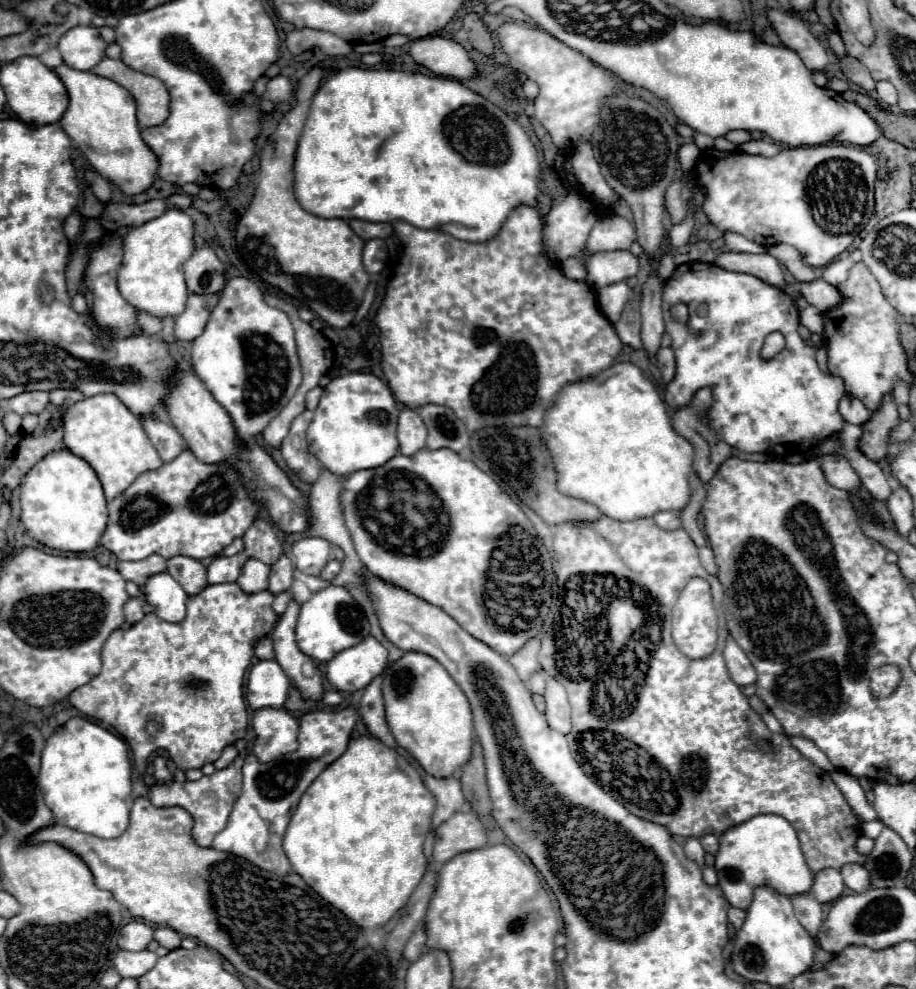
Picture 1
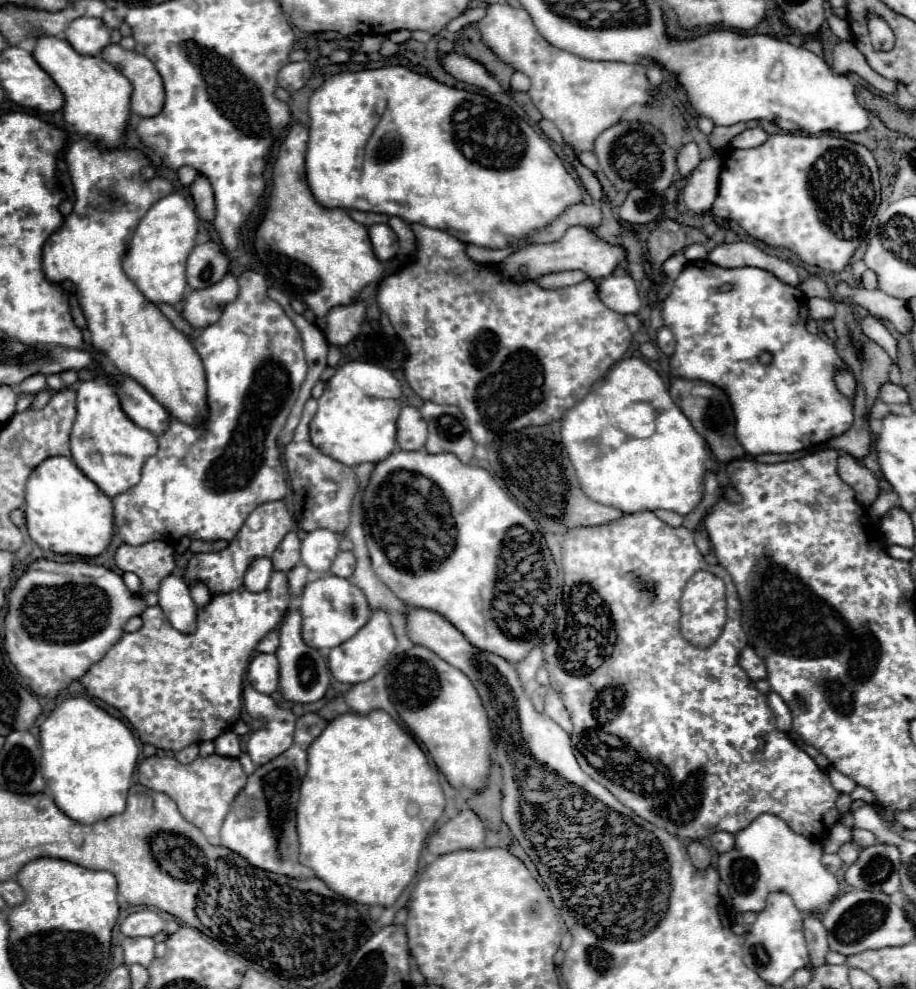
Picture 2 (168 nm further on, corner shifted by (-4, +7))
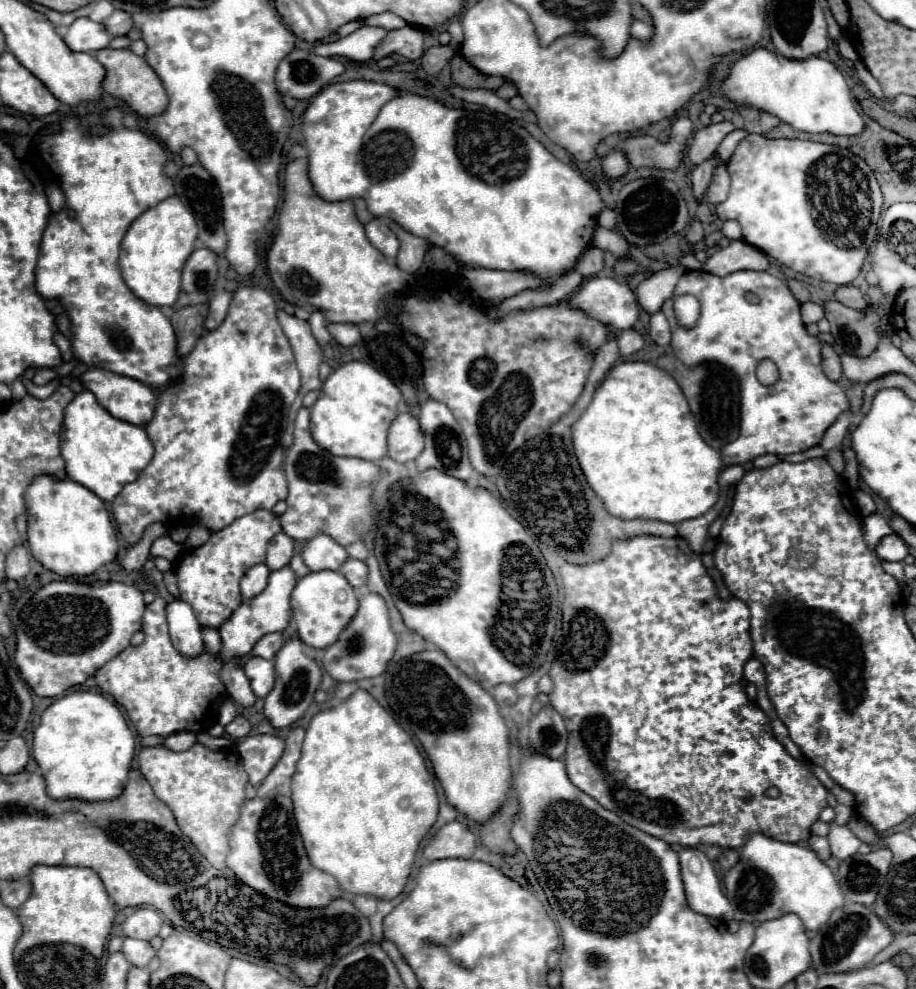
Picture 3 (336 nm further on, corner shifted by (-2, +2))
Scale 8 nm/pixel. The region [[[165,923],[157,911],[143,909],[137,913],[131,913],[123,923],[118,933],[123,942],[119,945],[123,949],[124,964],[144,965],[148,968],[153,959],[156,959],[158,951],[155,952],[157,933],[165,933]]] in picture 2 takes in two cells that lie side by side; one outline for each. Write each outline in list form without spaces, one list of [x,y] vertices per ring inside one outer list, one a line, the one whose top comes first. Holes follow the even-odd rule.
[[[143,909],[137,913],[131,913],[123,923],[118,933],[121,937],[151,937],[157,939],[157,933],[165,933],[165,923],[157,911]]]
[[[121,937],[119,945],[123,949],[124,964],[130,965],[144,965],[148,968],[153,959],[156,959],[158,951],[155,952],[155,942],[157,939],[151,937]]]

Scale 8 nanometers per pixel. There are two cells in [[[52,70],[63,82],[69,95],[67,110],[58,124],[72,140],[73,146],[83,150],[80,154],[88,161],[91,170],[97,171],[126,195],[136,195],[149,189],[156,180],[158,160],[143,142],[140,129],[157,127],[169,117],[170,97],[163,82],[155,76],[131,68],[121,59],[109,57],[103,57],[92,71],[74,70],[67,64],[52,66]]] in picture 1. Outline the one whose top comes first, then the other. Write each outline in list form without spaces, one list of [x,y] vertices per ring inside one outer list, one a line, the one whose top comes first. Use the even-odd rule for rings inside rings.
[[[103,57],[94,66],[94,74],[114,80],[131,92],[136,103],[136,116],[140,129],[163,124],[170,111],[170,97],[161,80],[150,74],[139,72],[121,61]]]
[[[67,64],[52,66],[52,70],[69,95],[67,110],[58,124],[72,140],[73,146],[83,150],[80,154],[88,161],[91,170],[97,171],[126,195],[149,189],[156,180],[158,160],[141,138],[136,103],[131,92],[93,71],[74,70]]]

